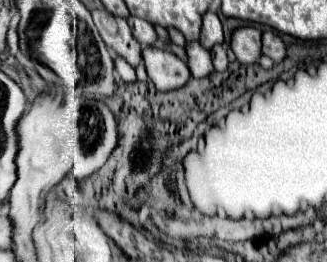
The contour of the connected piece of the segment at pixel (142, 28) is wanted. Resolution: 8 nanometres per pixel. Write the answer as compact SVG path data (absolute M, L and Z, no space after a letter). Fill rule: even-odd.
M128 17L128 25L130 25L130 29L132 29L132 35L140 41L140 45L142 47L148 47L148 45L154 45L156 43L156 31L154 31L154 27L152 27L152 23L148 23L148 21L144 21L144 19L140 19L140 17Z

